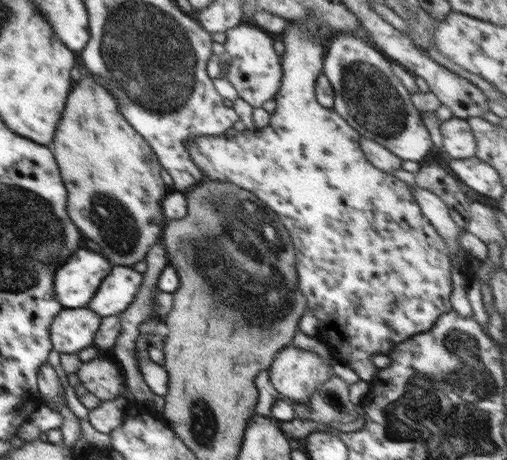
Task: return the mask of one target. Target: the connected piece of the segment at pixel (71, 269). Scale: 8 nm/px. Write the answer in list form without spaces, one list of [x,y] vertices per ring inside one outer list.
[[[76,250],[54,275],[56,300],[68,310],[88,306],[111,268],[110,261],[98,250]]]

